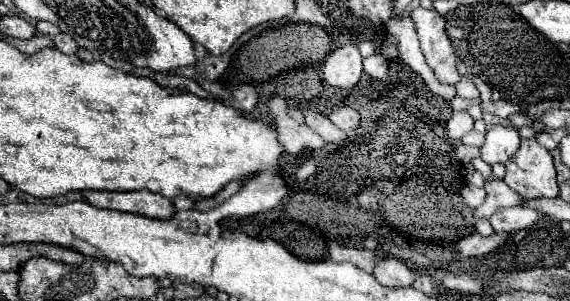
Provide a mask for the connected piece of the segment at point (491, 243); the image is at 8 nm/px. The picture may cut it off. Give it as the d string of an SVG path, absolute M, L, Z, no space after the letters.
M476 233L460 239L460 243L456 245L456 253L460 257L478 257L478 255L486 255L490 251L496 251L496 247L500 247L504 241L506 241L508 235L500 235L500 233L494 233L492 237L480 237Z

